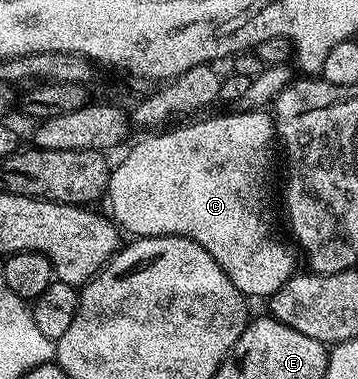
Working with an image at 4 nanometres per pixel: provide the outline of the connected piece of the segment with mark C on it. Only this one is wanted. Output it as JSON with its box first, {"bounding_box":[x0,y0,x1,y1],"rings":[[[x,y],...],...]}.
{"bounding_box":[106,112,297,299],"rings":[[[248,112],[252,113],[228,113],[225,117],[208,117],[205,121],[196,121],[193,125],[184,125],[181,129],[172,129],[169,133],[156,131],[152,133],[154,134],[153,137],[142,138],[117,165],[115,162],[108,179],[106,202],[108,201],[109,207],[112,208],[112,213],[110,212],[111,220],[115,221],[125,234],[132,233],[128,235],[136,239],[142,237],[185,237],[190,239],[201,245],[206,251],[210,251],[210,255],[214,255],[218,267],[222,267],[222,271],[226,271],[230,283],[234,283],[234,287],[238,287],[238,291],[244,294],[245,298],[264,297],[264,299],[268,299],[278,291],[278,287],[282,287],[282,283],[286,283],[297,272],[297,250],[291,244],[288,246],[280,238],[280,233],[276,230],[276,205],[268,198],[268,184],[272,181],[272,148],[275,145],[277,148],[278,145],[276,122],[271,112]]]}

